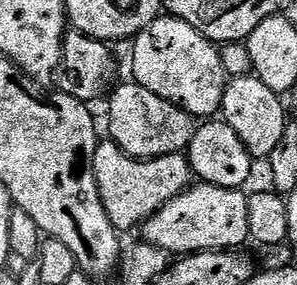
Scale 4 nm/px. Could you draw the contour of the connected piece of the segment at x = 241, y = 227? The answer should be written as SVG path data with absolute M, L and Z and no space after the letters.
M202 182L196 183L194 186L181 193L177 198L173 198L169 202L165 202L156 212L148 218L141 226L142 243L152 244L153 246L165 250L172 257L178 258L180 256L191 256L194 252L221 252L224 250L239 250L244 247L243 243L248 243L249 237L249 208L247 206L248 193L238 188L222 188L221 186L213 186L212 184L205 184Z

